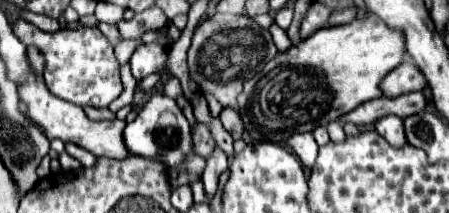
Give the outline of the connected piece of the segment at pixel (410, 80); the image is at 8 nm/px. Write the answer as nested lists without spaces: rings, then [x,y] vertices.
[[[412,61],[400,63],[394,69],[394,73],[388,73],[388,77],[384,77],[384,93],[388,93],[390,97],[396,97],[396,95],[408,93],[408,91],[420,91],[426,85],[428,85],[428,81],[426,81],[424,73]]]

